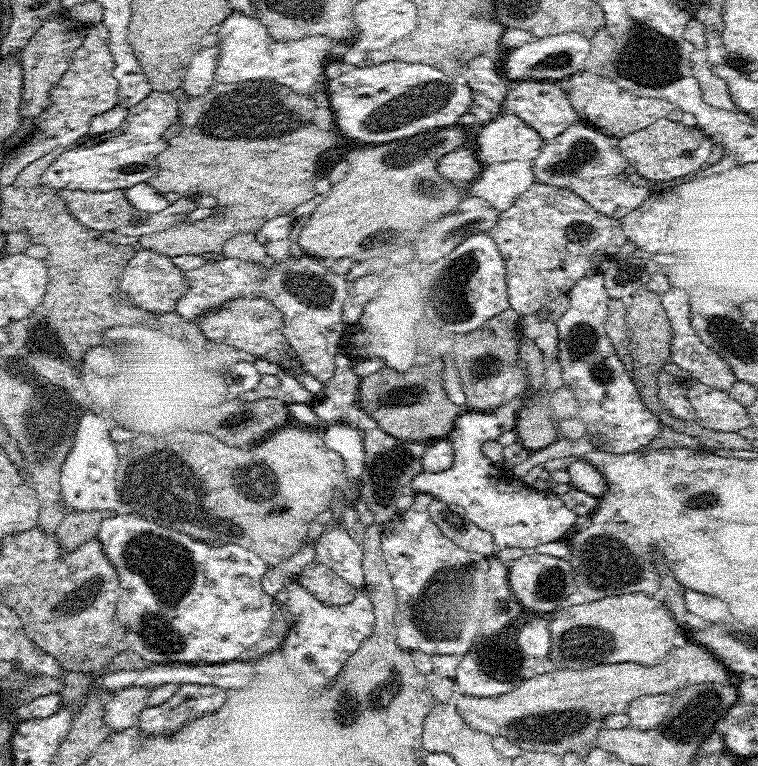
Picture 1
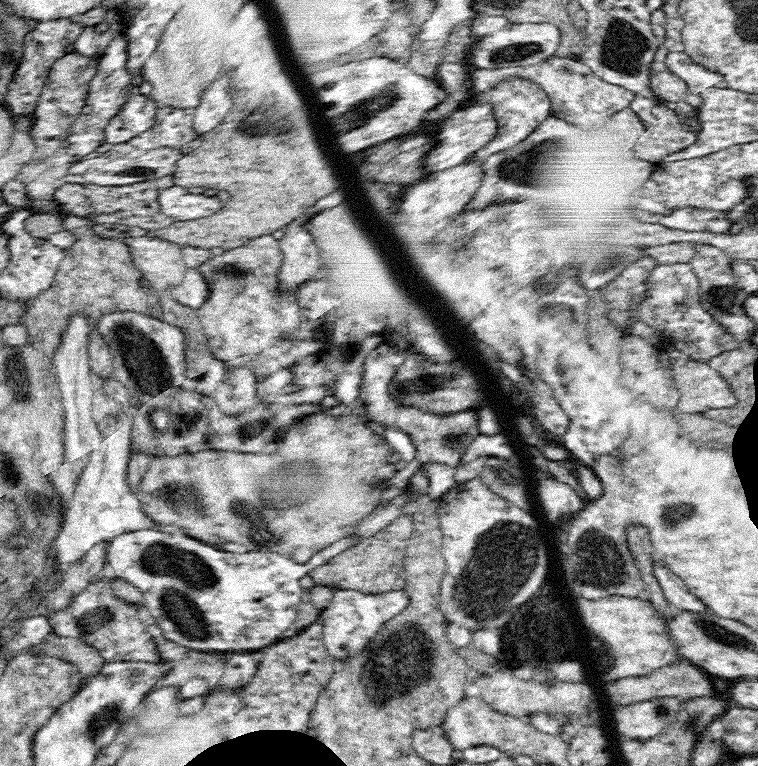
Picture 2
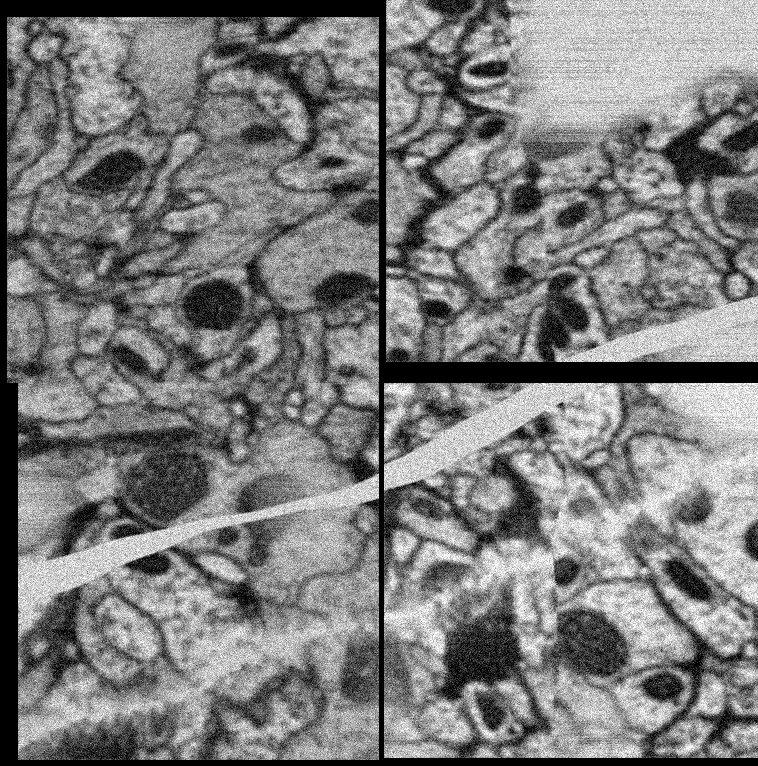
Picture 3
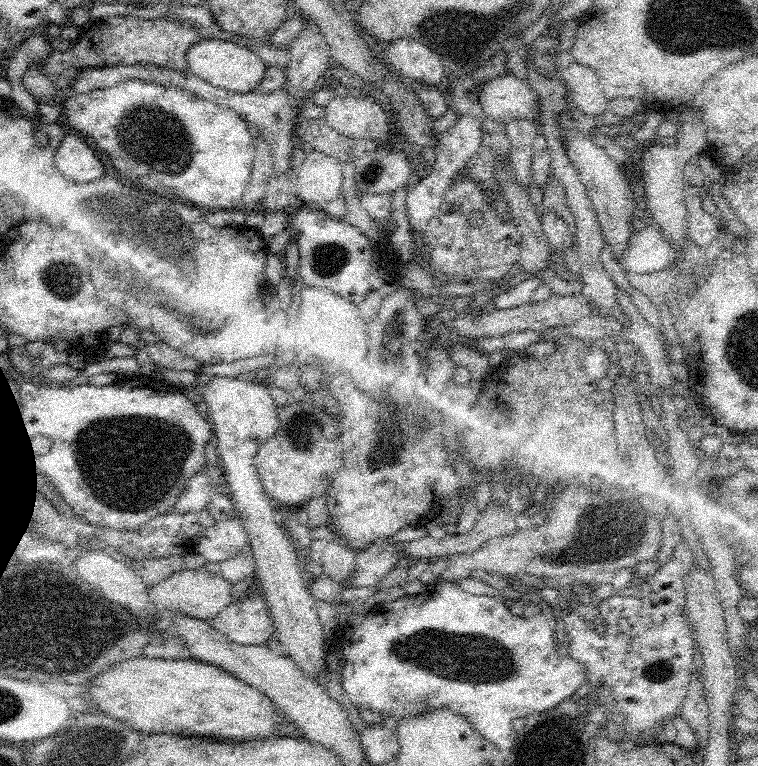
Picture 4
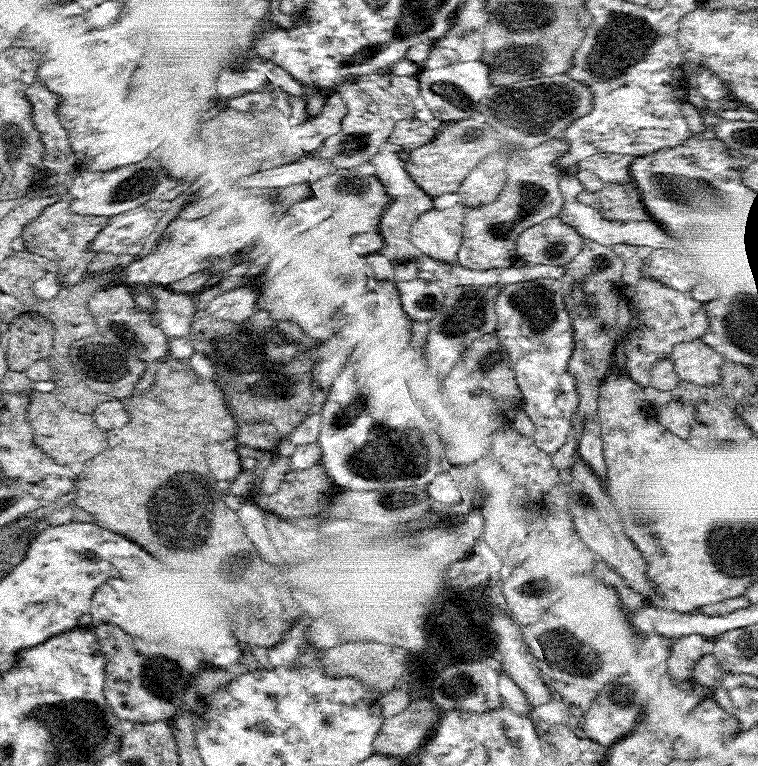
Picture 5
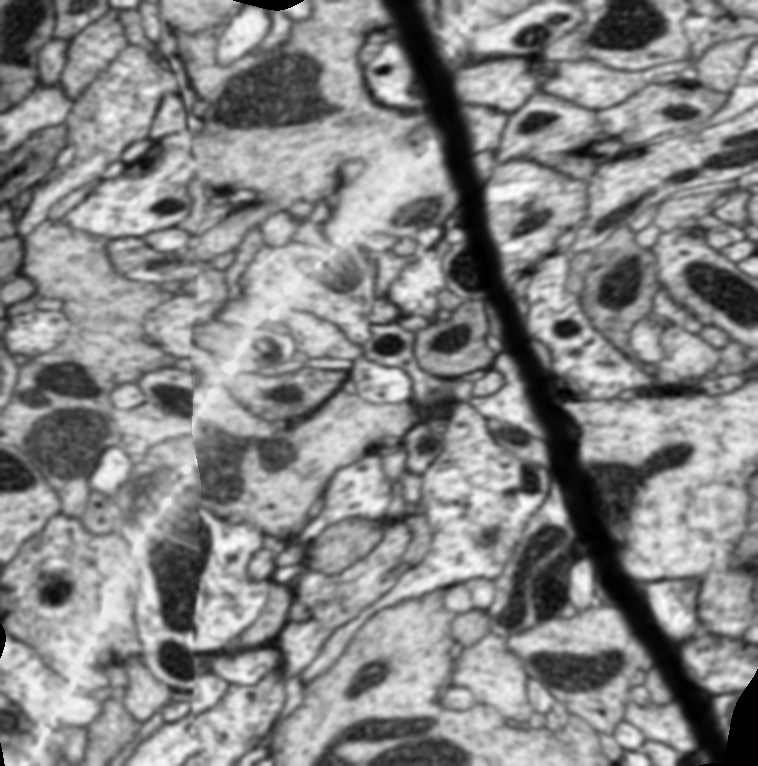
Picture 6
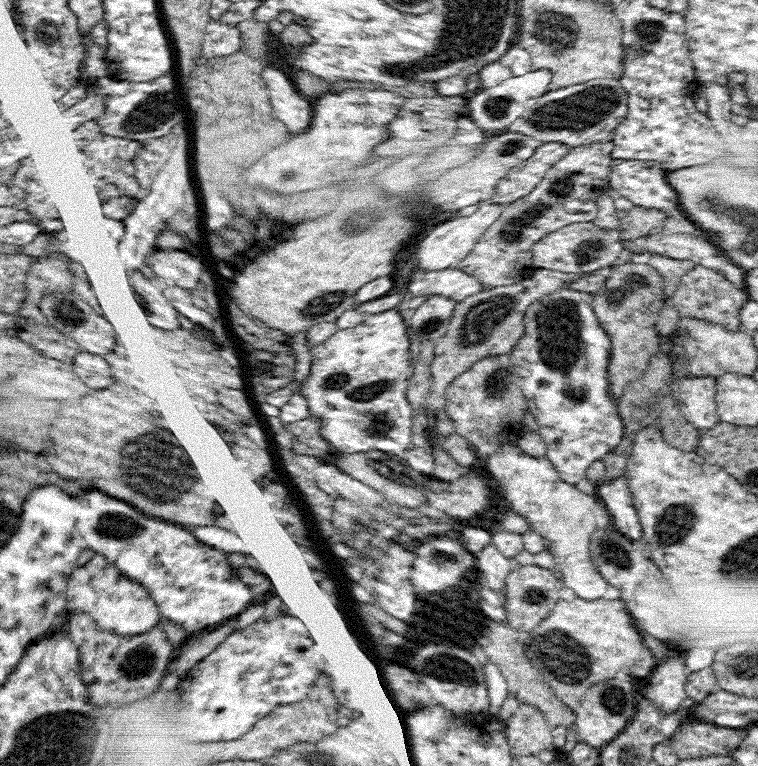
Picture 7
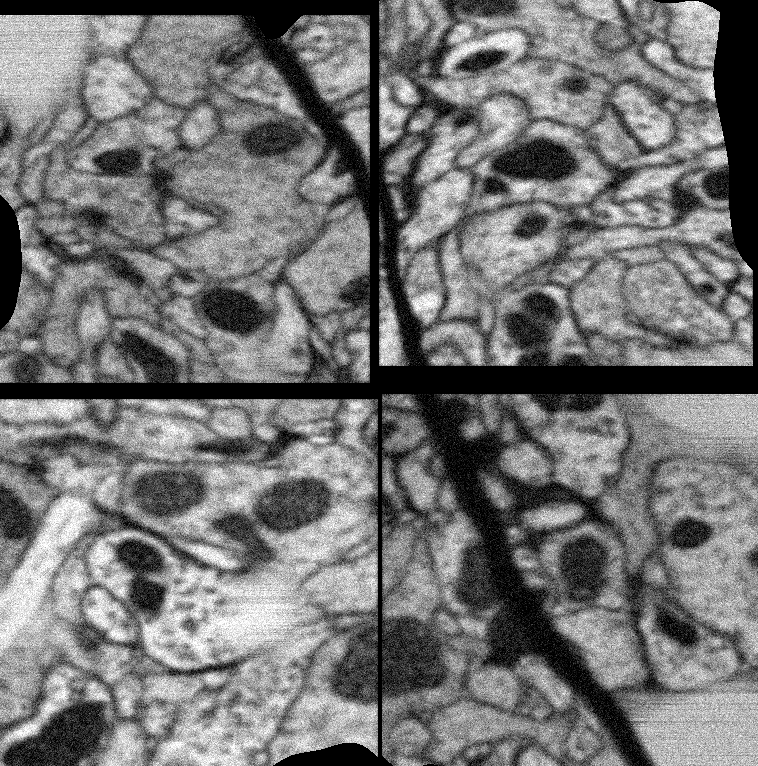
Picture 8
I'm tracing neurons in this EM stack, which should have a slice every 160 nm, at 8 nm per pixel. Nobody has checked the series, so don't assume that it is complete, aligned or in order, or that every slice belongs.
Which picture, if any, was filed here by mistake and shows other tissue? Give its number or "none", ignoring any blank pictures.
4

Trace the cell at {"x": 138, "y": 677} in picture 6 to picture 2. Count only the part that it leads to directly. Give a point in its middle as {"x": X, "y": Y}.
{"x": 158, "y": 710}

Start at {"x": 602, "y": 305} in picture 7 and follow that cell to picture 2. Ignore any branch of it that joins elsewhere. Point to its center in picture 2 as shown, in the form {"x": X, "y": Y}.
{"x": 619, "y": 290}

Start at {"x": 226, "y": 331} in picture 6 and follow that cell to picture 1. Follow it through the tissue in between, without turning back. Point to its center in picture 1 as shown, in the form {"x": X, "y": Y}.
{"x": 215, "y": 356}

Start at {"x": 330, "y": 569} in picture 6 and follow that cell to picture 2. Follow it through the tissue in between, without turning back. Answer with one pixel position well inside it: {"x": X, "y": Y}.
{"x": 360, "y": 734}

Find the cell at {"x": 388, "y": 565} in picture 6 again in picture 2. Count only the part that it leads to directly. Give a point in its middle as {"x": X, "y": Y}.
{"x": 351, "y": 622}

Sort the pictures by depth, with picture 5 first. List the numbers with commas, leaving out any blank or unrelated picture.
5, 7, 3, 8, 2, 1, 6

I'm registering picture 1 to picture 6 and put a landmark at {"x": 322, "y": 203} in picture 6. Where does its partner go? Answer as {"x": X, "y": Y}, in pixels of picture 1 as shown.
{"x": 303, "y": 207}

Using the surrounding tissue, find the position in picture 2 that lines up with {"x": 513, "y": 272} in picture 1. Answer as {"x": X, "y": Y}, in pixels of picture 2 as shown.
{"x": 471, "y": 270}

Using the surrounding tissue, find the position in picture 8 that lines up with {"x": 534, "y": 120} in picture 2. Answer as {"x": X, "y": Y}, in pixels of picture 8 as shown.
{"x": 520, "y": 115}

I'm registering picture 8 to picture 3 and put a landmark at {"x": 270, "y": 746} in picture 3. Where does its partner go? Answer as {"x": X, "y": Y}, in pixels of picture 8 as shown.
{"x": 249, "y": 740}

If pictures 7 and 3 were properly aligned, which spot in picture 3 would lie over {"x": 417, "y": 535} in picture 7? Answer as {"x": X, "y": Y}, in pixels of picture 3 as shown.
{"x": 427, "y": 558}

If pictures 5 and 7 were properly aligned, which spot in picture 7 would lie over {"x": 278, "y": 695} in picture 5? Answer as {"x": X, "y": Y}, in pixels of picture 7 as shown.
{"x": 268, "y": 634}

